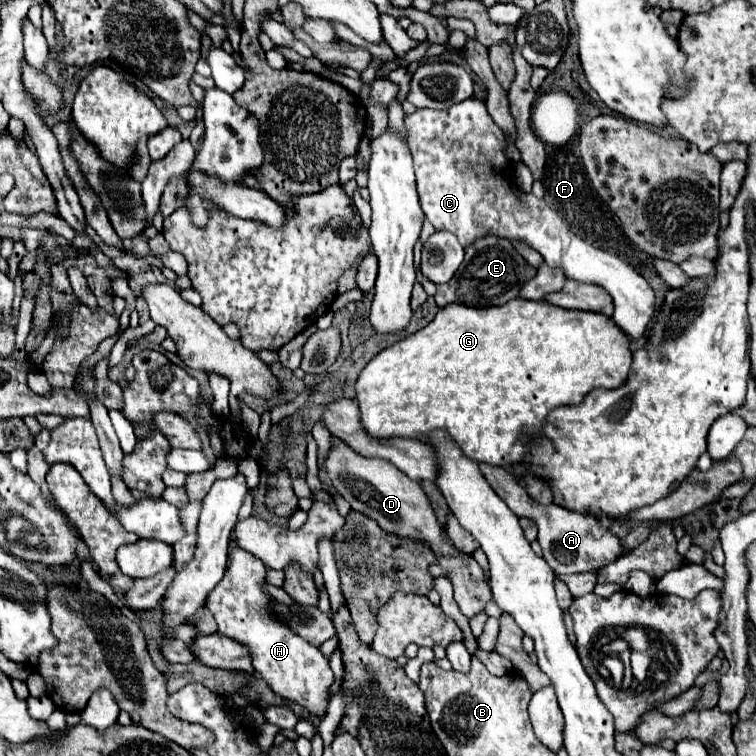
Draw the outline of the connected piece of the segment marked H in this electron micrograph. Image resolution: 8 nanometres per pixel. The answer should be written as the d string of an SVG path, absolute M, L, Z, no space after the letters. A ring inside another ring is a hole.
M234 549L230 553L230 565L224 579L208 595L206 607L218 623L218 633L228 635L242 645L250 647L254 669L266 679L270 689L288 703L296 703L310 711L312 717L322 719L330 703L330 685L334 683L334 673L330 669L328 657L312 647L308 641L292 633L284 623L276 619L270 611L272 597L262 591L266 567L264 563L244 549Z

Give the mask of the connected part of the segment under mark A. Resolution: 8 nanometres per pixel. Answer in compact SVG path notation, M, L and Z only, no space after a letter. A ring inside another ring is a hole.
M480 463L480 471L490 483L490 487L496 491L496 495L518 515L518 517L528 517L536 521L538 525L538 543L542 547L546 563L552 567L556 575L564 573L586 573L586 571L598 571L606 565L610 565L616 557L622 557L626 551L616 535L612 535L606 527L604 521L592 517L592 515L582 515L582 513L572 513L566 511L560 505L540 505L534 503L524 487L514 479L514 475L504 469L504 467L488 467L488 463Z

